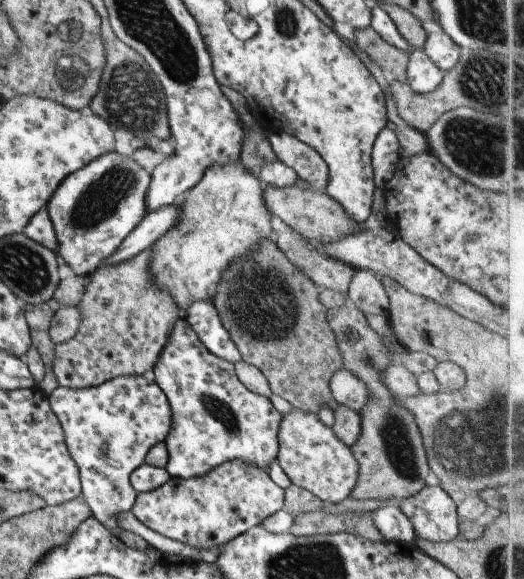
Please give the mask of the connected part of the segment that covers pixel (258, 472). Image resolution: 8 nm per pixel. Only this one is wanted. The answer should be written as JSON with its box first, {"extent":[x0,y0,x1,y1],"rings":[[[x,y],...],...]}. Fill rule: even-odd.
{"extent":[131,459,283,547],"rings":[[[233,459],[214,466],[204,475],[186,479],[169,477],[153,490],[136,493],[131,512],[139,522],[161,536],[192,547],[210,547],[225,544],[249,528],[259,525],[266,516],[282,507],[283,499],[283,489],[271,482],[265,469],[248,465],[241,459]]]}

